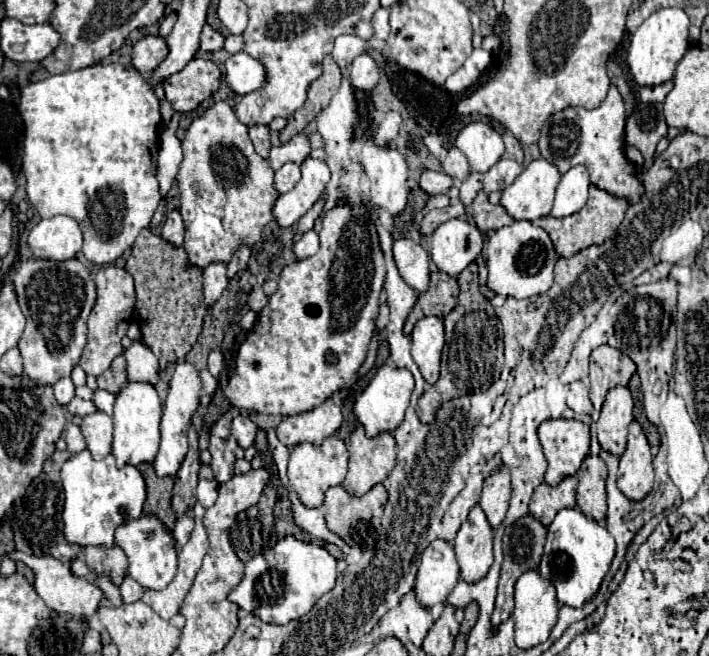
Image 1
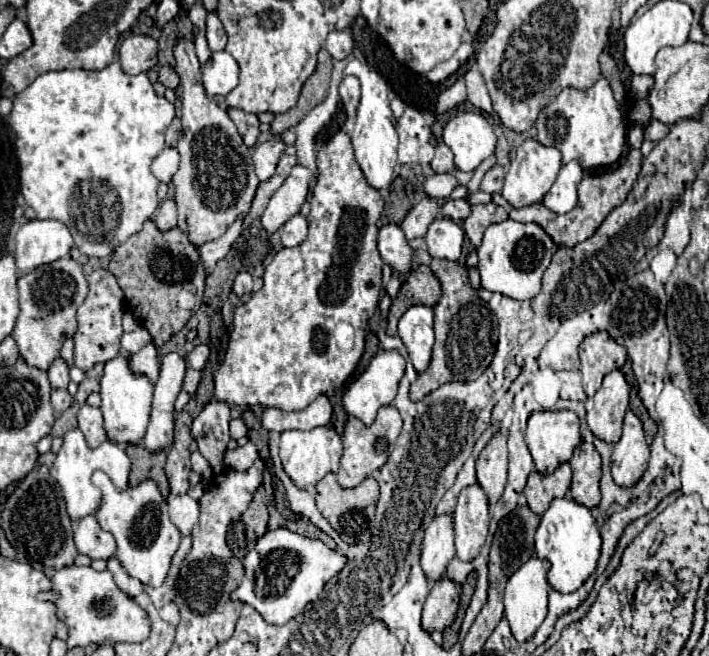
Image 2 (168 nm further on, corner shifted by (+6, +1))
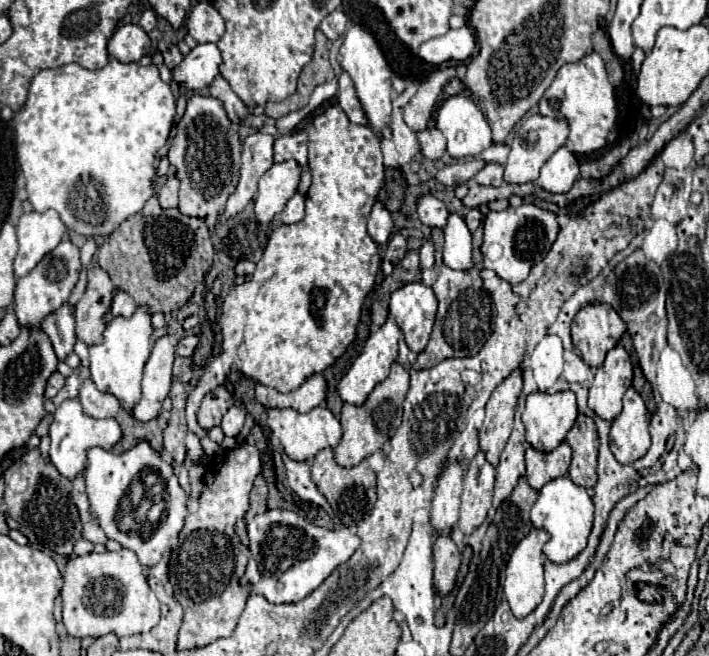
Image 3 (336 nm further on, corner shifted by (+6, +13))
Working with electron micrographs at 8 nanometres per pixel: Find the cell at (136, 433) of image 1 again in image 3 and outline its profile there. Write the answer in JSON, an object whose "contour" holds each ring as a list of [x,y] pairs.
{"contour":[[[136,306],[136,312],[128,318],[114,316],[104,330],[104,340],[100,344],[92,344],[90,350],[90,378],[96,388],[102,392],[114,394],[120,404],[130,410],[136,402],[142,382],[142,364],[146,364],[146,356],[150,356],[150,340],[152,340],[152,314],[148,306]]]}

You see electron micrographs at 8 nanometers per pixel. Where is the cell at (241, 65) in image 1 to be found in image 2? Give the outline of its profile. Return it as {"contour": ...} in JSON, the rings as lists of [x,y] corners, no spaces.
{"contour":[[[214,52],[202,68],[202,82],[208,96],[226,96],[238,86],[240,68],[228,52]]]}

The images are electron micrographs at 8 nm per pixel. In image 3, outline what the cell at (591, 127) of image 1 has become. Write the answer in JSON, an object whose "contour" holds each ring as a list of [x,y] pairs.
{"contour":[[[590,52],[578,62],[564,64],[540,100],[540,114],[566,116],[570,124],[570,136],[566,140],[566,146],[570,148],[570,152],[586,154],[614,142],[616,140],[614,126],[618,112],[616,112],[614,88],[608,82],[602,58],[596,52]]]}

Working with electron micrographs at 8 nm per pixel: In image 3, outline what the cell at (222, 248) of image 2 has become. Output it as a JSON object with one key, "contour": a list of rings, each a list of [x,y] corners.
{"contour":[[[256,132],[256,134],[246,136],[246,140],[242,142],[240,182],[238,182],[234,194],[228,198],[228,204],[226,204],[226,210],[220,218],[220,222],[242,212],[246,208],[246,204],[254,198],[260,176],[274,164],[272,144],[274,144],[274,136],[270,136],[270,134]]]}

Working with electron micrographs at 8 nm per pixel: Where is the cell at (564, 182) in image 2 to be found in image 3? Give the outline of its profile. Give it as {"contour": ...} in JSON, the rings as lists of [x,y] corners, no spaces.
{"contour":[[[562,146],[542,166],[540,178],[536,180],[536,184],[540,188],[544,188],[546,192],[558,192],[560,194],[560,192],[568,192],[578,178],[580,178],[578,160],[566,146]]]}

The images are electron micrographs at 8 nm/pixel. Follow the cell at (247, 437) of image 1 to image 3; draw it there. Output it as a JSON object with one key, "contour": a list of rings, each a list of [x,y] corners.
{"contour":[[[232,406],[222,418],[222,424],[220,424],[222,432],[224,434],[240,434],[240,430],[244,426],[244,416],[246,416],[246,412],[242,408]]]}

